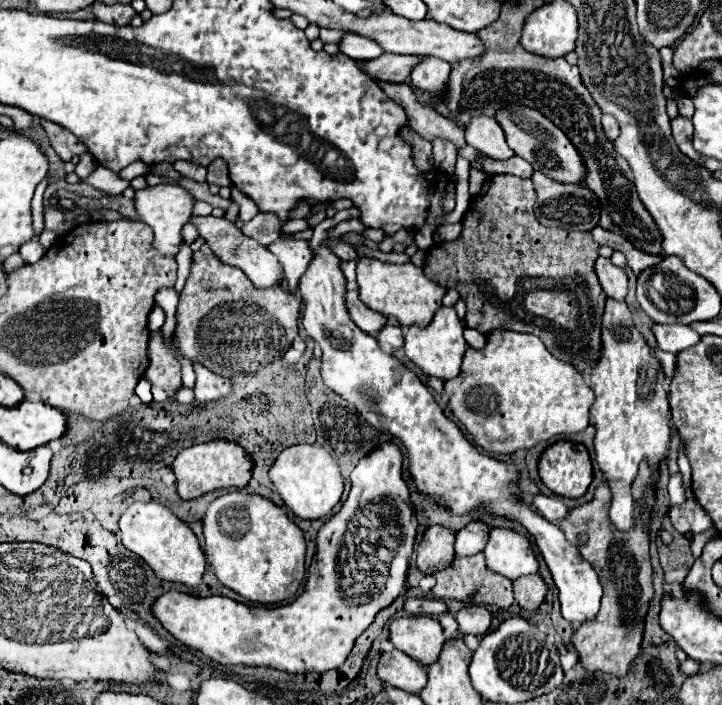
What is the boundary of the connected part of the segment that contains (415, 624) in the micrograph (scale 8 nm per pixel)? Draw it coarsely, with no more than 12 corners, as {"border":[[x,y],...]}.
{"border":[[429,615],[397,617],[389,641],[427,667],[445,635]]}

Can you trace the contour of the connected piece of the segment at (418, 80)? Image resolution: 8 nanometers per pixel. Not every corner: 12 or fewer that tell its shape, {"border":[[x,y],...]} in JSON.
{"border":[[423,56],[411,71],[413,85],[439,93],[451,65]]}

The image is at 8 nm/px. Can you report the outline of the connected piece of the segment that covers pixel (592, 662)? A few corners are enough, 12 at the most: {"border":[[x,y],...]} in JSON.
{"border":[[607,483],[555,521],[603,587],[573,633],[581,665],[617,679],[641,659],[649,537],[607,521]]}

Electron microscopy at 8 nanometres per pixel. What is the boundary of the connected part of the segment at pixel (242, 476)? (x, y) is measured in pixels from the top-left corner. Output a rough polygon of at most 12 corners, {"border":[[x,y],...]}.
{"border":[[215,439],[173,461],[181,499],[245,487],[253,463],[243,447]]}

